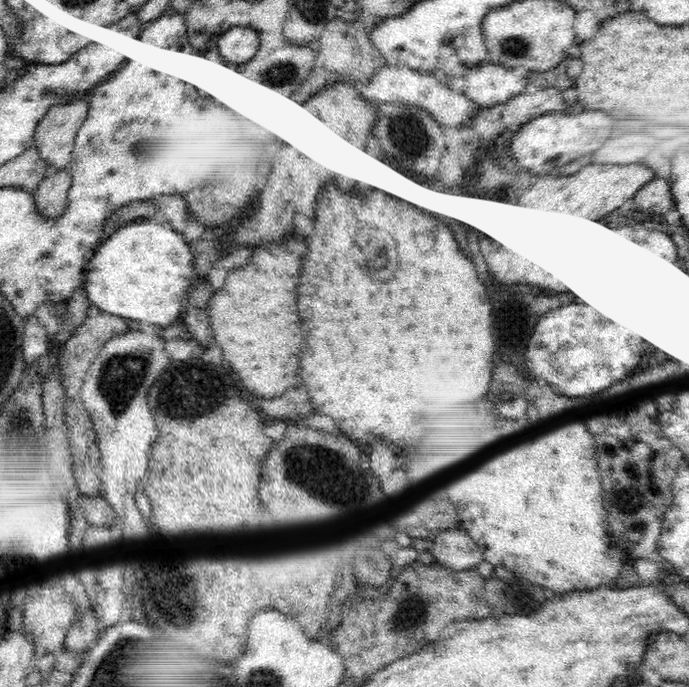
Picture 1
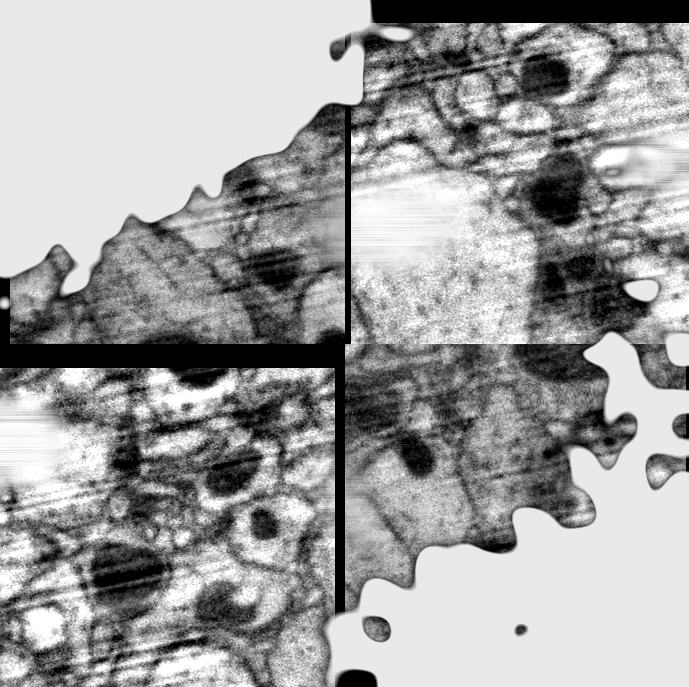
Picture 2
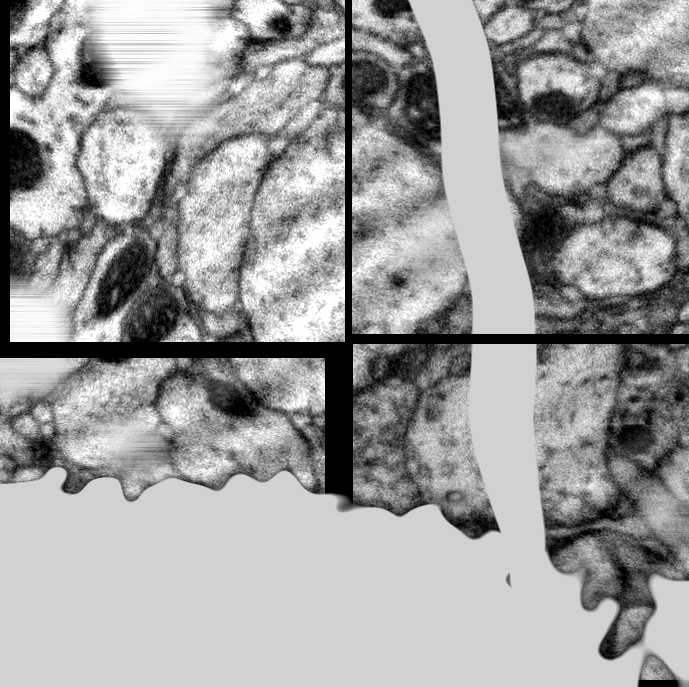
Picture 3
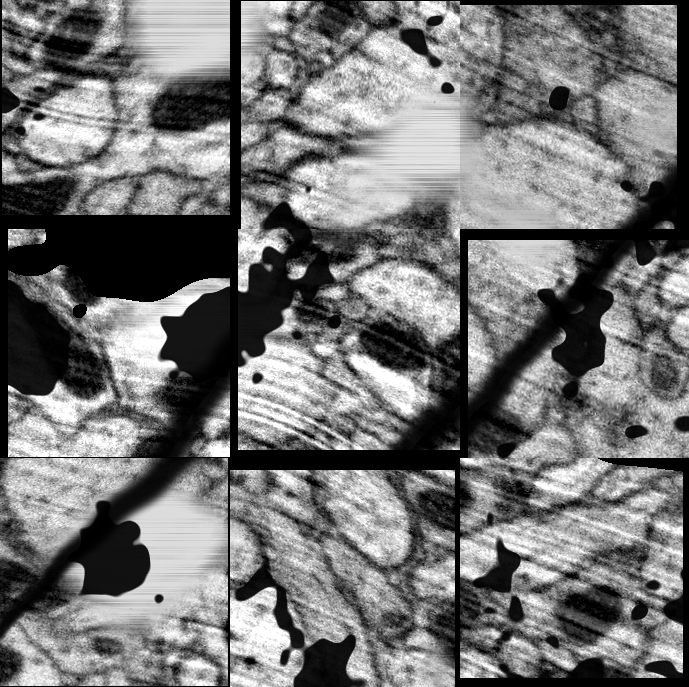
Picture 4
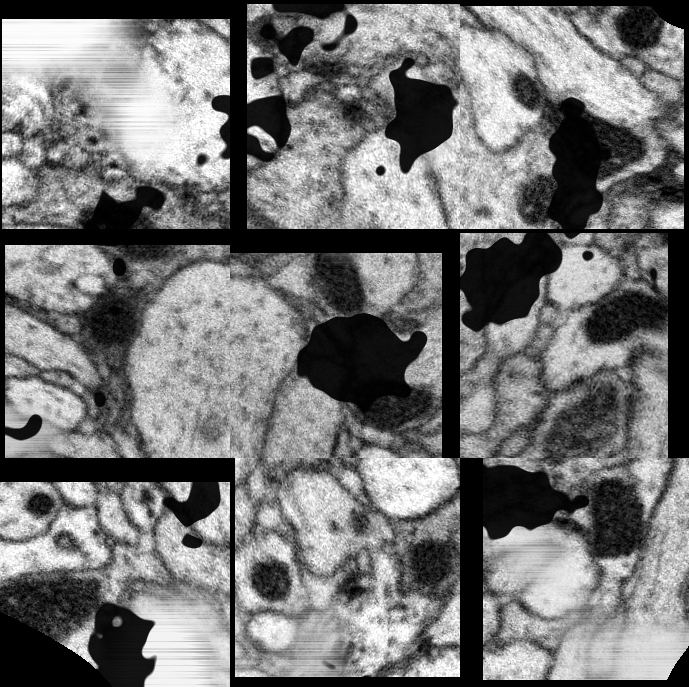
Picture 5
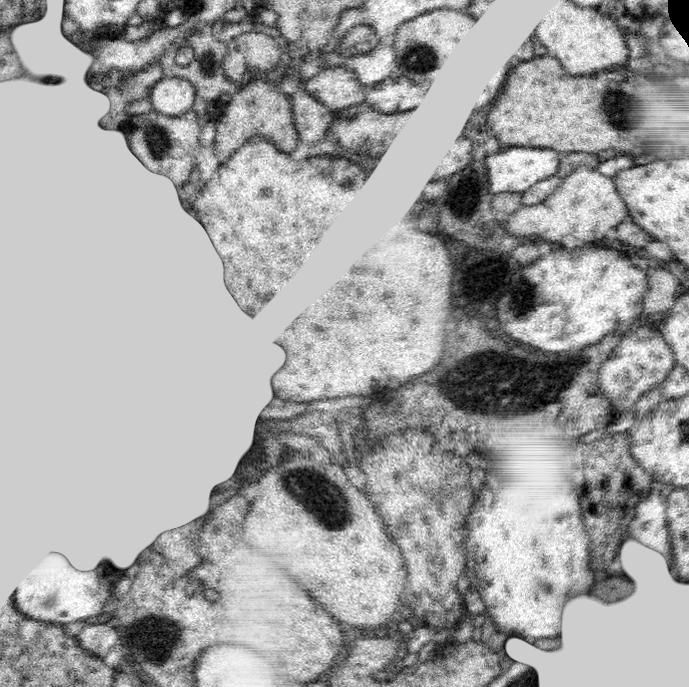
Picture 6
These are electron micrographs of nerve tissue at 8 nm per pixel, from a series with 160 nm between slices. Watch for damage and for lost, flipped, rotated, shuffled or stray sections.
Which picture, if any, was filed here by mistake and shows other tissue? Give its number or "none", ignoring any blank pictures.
none

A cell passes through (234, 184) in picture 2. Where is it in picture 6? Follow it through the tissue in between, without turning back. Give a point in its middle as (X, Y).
(56, 583)

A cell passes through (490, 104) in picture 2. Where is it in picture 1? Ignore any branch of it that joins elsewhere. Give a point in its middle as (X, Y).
(441, 100)

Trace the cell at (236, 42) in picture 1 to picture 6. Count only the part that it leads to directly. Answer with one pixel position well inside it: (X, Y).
(171, 97)

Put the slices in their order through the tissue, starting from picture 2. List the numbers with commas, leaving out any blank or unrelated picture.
2, 6, 5, 1, 3, 4

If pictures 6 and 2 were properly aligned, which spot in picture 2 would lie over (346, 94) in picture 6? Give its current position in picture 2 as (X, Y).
(479, 115)

